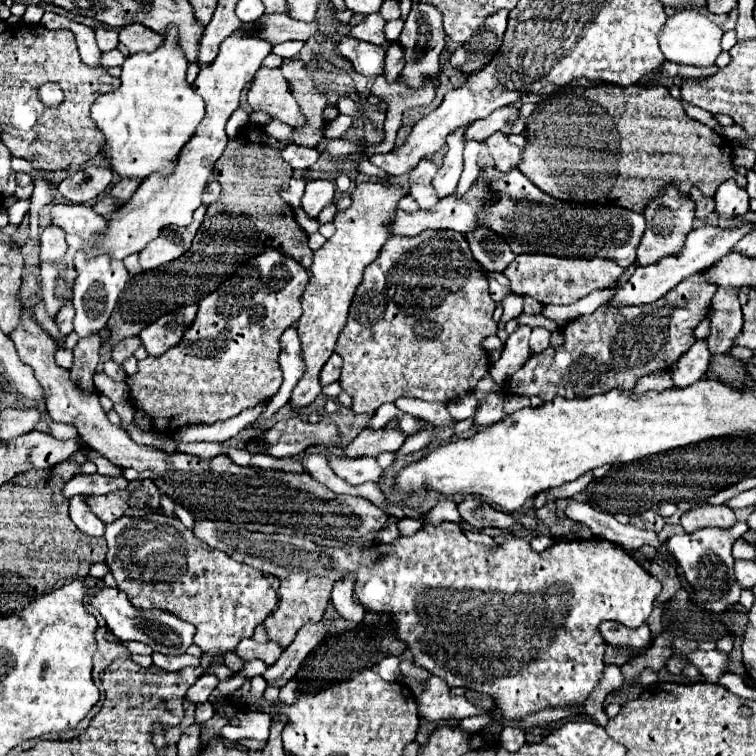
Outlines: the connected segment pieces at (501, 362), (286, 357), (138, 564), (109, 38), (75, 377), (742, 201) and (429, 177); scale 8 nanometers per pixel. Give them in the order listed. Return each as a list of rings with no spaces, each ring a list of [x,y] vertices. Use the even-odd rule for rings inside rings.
[[[519,326],[513,334],[509,334],[505,342],[505,350],[501,352],[501,358],[491,364],[491,378],[497,386],[503,386],[529,358],[529,326]]]
[[[291,326],[283,332],[281,336],[281,354],[279,354],[279,364],[283,370],[283,384],[279,388],[279,392],[271,398],[267,410],[263,412],[263,416],[257,420],[259,428],[263,428],[263,422],[269,420],[285,402],[289,402],[291,392],[297,384],[297,380],[301,378],[305,366],[303,366],[303,354],[301,354],[301,340],[297,338],[297,330]]]
[[[159,514],[145,526],[143,520],[121,516],[113,524],[107,524],[105,540],[109,548],[105,564],[129,602],[137,608],[167,610],[191,622],[197,628],[195,644],[203,652],[233,652],[239,640],[253,636],[255,626],[277,606],[277,592],[263,572],[207,546],[177,518]],[[139,536],[143,536],[143,542],[139,542]]]
[[[95,28],[95,36],[97,36],[97,44],[103,52],[107,50],[113,50],[119,40],[117,40],[117,32],[115,30],[109,30],[109,28]]]
[[[93,332],[89,338],[81,338],[73,348],[75,362],[71,366],[71,380],[87,390],[95,390],[93,386],[93,372],[99,364],[99,332]]]
[[[735,180],[723,182],[717,192],[715,192],[715,212],[723,216],[735,216],[735,214],[745,214],[749,210],[749,194],[745,188],[739,188]]]
[[[421,160],[409,174],[409,194],[417,200],[421,208],[433,208],[439,202],[439,196],[433,188],[433,176],[439,166],[431,160]]]

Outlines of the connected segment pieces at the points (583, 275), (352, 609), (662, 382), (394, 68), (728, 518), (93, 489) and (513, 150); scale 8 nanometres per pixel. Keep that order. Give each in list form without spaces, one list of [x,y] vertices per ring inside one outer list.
[[[523,254],[523,256],[517,256],[515,262],[511,262],[505,268],[503,274],[507,276],[509,286],[515,294],[521,294],[521,296],[527,294],[541,304],[573,304],[585,298],[593,290],[613,286],[623,274],[623,268],[603,258],[585,260],[585,258],[557,258],[557,256],[545,256],[545,254]]]
[[[345,574],[345,576],[335,584],[331,598],[333,598],[333,606],[335,606],[335,610],[337,610],[337,614],[339,614],[341,618],[351,620],[351,622],[361,622],[365,610],[363,610],[361,604],[357,604],[357,602],[353,600],[353,586],[355,586],[355,584],[353,584],[353,576],[351,576],[351,574]]]
[[[660,370],[643,376],[643,378],[637,382],[637,386],[635,386],[633,392],[635,392],[635,394],[643,394],[643,392],[649,392],[649,390],[665,392],[665,390],[669,390],[671,386],[675,386],[673,380],[671,380],[671,372],[669,370]]]
[[[391,42],[387,48],[387,58],[385,58],[385,76],[389,80],[395,80],[401,70],[403,70],[403,46],[399,42]]]
[[[701,504],[691,508],[681,516],[681,526],[685,532],[695,532],[701,528],[731,528],[737,524],[735,512],[725,504]]]
[[[77,474],[75,478],[71,478],[65,488],[63,494],[67,498],[75,496],[75,494],[85,494],[85,496],[93,496],[93,494],[107,494],[113,490],[119,490],[125,486],[125,480],[113,478],[113,476],[101,476],[101,474]]]
[[[495,132],[493,136],[489,136],[489,140],[485,140],[485,144],[495,160],[495,166],[501,172],[507,172],[507,170],[519,166],[523,150],[519,146],[511,144],[503,132]]]

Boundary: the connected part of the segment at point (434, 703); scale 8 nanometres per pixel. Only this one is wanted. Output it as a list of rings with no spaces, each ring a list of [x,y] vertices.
[[[431,676],[427,684],[427,690],[417,698],[419,716],[425,722],[443,724],[447,720],[461,720],[467,716],[481,716],[493,712],[493,708],[485,710],[471,704],[465,696],[453,696],[447,682],[439,676]]]

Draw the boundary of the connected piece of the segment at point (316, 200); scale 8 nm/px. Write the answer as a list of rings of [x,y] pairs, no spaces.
[[[311,180],[307,182],[301,208],[315,218],[327,204],[333,202],[333,194],[335,194],[335,186],[329,180]]]

